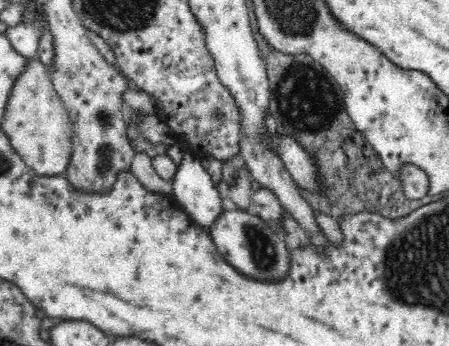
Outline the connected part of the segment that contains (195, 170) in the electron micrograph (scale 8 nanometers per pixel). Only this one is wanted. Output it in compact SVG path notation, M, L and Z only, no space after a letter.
M185 151L171 183L173 183L174 198L178 205L195 224L209 232L210 227L225 210L219 190L217 190L216 184L211 180L205 167L201 165L201 159L191 152Z

